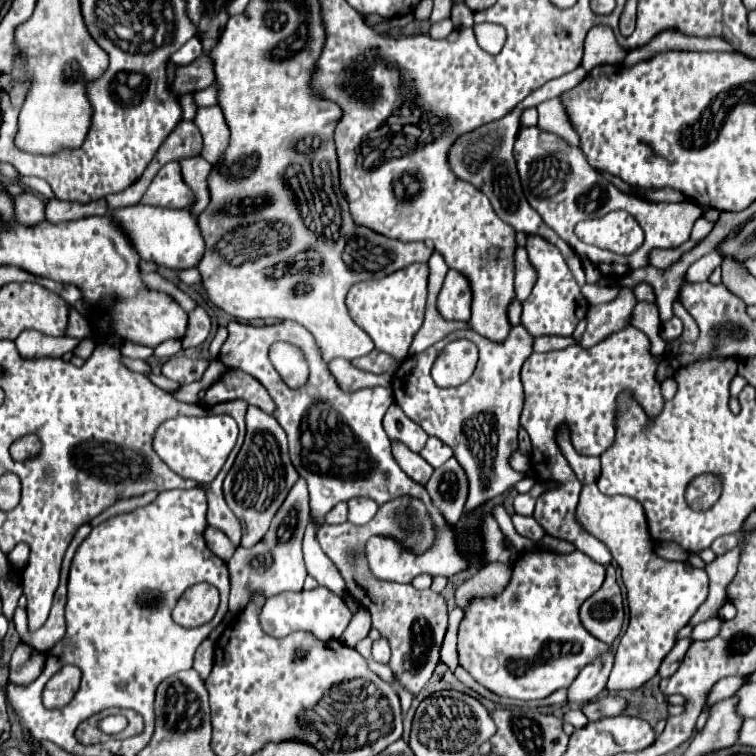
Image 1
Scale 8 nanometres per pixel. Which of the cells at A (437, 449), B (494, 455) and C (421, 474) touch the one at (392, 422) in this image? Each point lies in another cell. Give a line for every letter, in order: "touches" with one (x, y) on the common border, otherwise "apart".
A: touches (424, 445)
B: touches (410, 419)
C: touches (405, 446)

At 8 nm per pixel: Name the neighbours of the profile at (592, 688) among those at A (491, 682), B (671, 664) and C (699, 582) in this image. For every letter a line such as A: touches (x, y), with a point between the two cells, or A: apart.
A: touches (585, 666)
B: apart
C: touches (610, 671)

